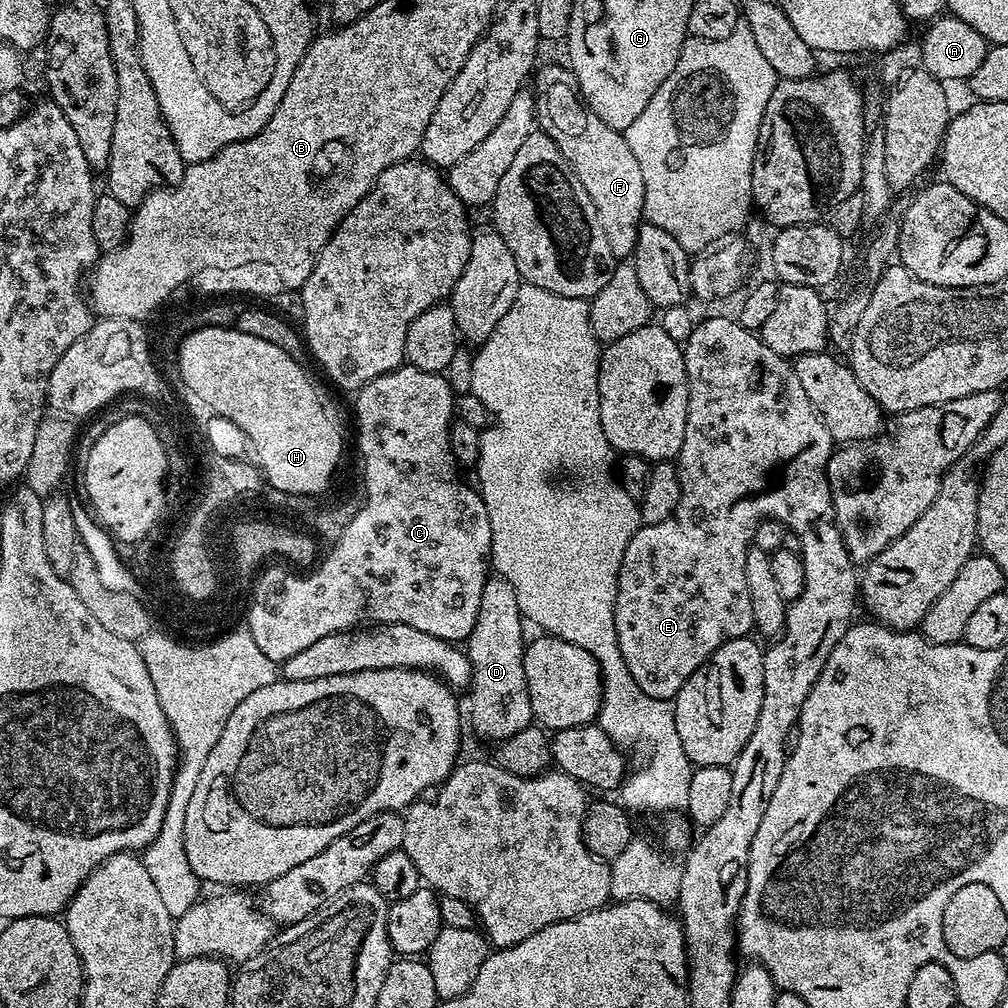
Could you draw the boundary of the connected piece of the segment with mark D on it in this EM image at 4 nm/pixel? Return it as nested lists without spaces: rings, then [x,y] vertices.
[[[499,578],[488,579],[482,590],[482,602],[478,602],[478,622],[474,622],[474,630],[466,641],[472,667],[466,716],[472,719],[473,730],[484,740],[505,740],[533,723],[524,669],[524,628],[526,621],[518,610],[514,586]]]

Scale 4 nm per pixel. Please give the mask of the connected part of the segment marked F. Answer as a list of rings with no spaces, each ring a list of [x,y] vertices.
[[[537,67],[534,72],[534,95],[536,97],[536,123],[539,131],[545,132],[558,146],[562,158],[574,170],[578,182],[590,194],[598,223],[610,250],[617,258],[628,258],[636,251],[638,230],[644,215],[644,183],[638,158],[630,150],[627,135],[621,129],[606,126],[598,114],[594,114],[584,103],[576,75],[567,67]]]

